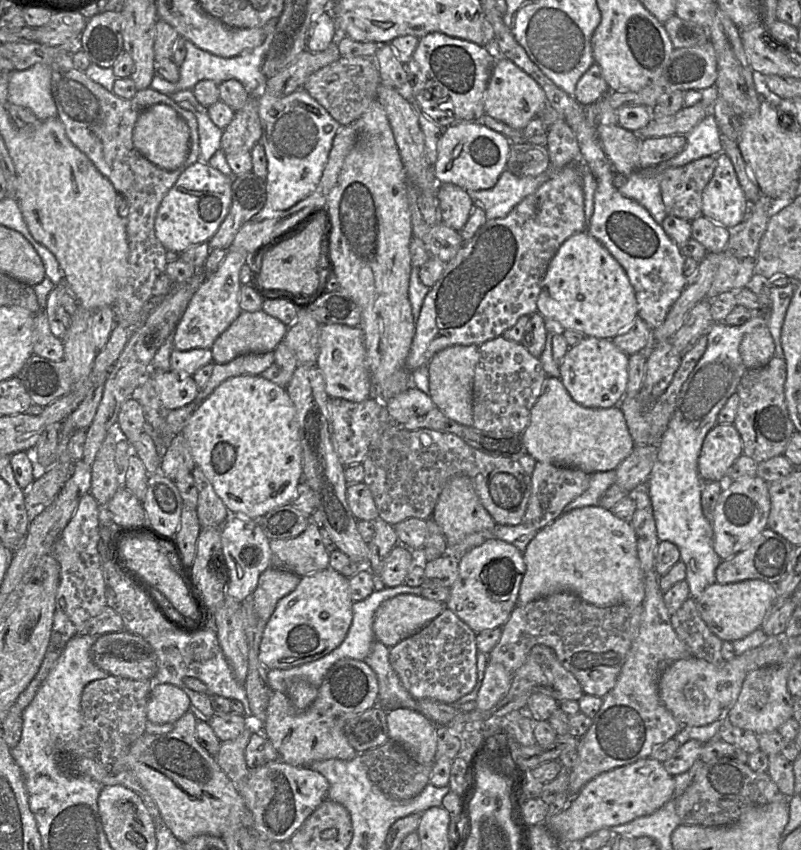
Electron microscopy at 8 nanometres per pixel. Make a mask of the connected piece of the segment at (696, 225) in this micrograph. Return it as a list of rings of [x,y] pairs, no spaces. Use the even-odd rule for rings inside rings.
[[[702,215],[691,221],[691,237],[708,253],[720,253],[727,245],[730,233],[728,228]]]

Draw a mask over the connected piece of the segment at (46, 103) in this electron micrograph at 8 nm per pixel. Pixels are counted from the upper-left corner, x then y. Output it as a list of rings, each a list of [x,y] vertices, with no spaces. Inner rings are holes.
[[[37,63],[26,70],[12,71],[7,102],[30,109],[40,120],[57,117],[51,94],[51,68]]]

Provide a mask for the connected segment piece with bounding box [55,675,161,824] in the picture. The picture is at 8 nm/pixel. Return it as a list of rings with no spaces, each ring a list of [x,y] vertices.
[[[108,675],[87,684],[81,694],[82,727],[74,738],[58,749],[55,762],[66,777],[87,777],[105,786],[122,785],[139,795],[154,820],[160,819],[159,810],[140,785],[128,765],[128,753],[135,740],[145,733],[146,708],[154,683]]]

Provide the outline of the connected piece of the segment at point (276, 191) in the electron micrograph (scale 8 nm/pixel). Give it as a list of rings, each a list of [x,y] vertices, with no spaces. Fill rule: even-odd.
[[[299,89],[287,96],[277,97],[263,93],[258,98],[258,113],[262,127],[260,142],[267,158],[266,202],[262,210],[253,217],[260,222],[277,216],[288,210],[299,201],[311,194],[317,187],[328,160],[333,139],[340,124],[304,89]]]

